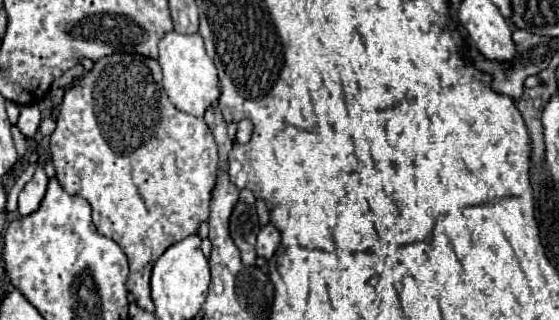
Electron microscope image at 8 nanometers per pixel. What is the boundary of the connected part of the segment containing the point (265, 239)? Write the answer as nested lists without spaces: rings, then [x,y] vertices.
[[[269,222],[267,226],[261,228],[261,232],[257,234],[257,254],[263,256],[263,258],[271,258],[277,250],[281,242],[281,234],[279,230]]]

